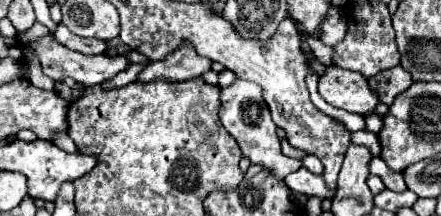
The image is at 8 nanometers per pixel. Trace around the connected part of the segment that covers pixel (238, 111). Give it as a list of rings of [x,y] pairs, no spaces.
[[[235,80],[233,84],[221,88],[221,112],[219,118],[225,130],[237,140],[243,156],[247,156],[253,164],[263,164],[265,168],[273,170],[277,178],[285,178],[289,172],[295,172],[303,166],[301,160],[287,158],[281,152],[281,142],[275,134],[275,124],[271,120],[269,108],[261,96],[261,88],[255,82]]]

